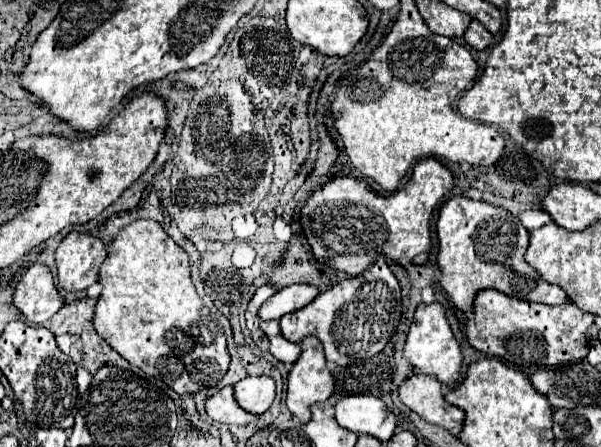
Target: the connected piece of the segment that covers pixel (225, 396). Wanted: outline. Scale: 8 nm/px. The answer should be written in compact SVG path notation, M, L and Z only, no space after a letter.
M224 387L214 397L206 401L206 413L210 419L226 425L248 425L258 419L258 415L244 411L234 399L234 389Z

